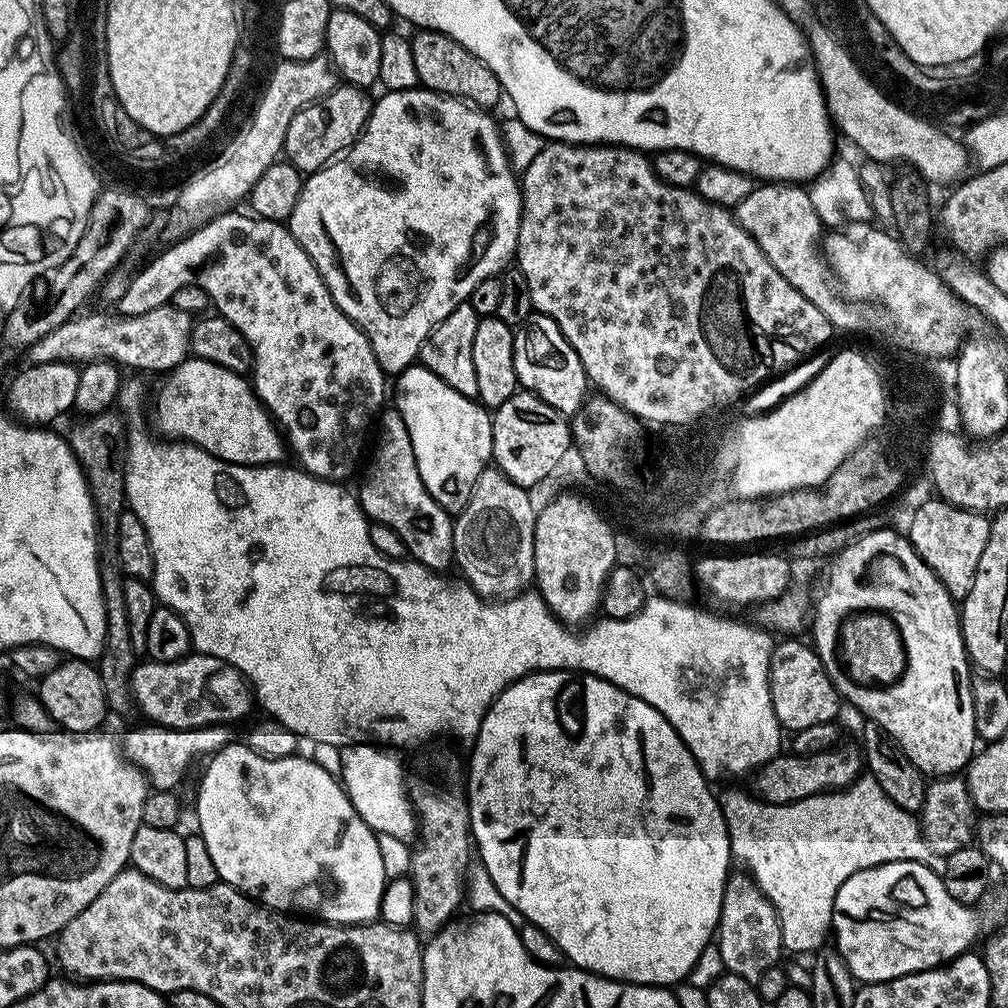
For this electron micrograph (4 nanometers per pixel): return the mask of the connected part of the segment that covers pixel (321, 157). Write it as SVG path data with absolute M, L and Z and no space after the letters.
M341 83L330 94L298 110L286 129L283 155L287 163L302 174L311 174L347 152L359 140L372 113L373 101L368 100L368 95L363 88Z

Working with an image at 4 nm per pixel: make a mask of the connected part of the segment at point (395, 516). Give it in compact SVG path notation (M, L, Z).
M388 406L379 413L378 428L380 437L376 440L376 449L372 452L372 461L368 464L368 473L364 476L364 485L358 491L358 499L364 515L369 521L390 526L402 538L407 555L415 563L433 570L444 570L453 563L452 525L453 517L445 508L434 502L418 474L414 458L414 442L410 442L410 430L402 422L395 406Z

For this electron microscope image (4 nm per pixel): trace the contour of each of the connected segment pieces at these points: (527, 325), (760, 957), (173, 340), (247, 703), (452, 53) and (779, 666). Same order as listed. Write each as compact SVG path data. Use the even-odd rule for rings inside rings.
M533 314L515 329L514 370L523 391L534 393L542 398L542 402L554 406L554 410L569 418L579 412L590 392L588 375L574 346L566 342L562 330L558 330L558 322L549 316Z
M733 871L724 887L718 943L725 969L753 982L760 979L766 970L781 963L780 952L784 948L782 930L776 908L768 895L755 883L747 871Z
M171 302L137 316L107 316L104 312L84 315L77 314L71 320L62 322L62 326L50 330L46 338L38 338L28 347L27 359L33 364L49 364L55 360L110 360L124 370L137 368L140 372L159 374L167 374L182 361L189 359L194 316L186 310L178 310Z
M189 654L183 660L153 660L148 664L137 663L132 670L132 698L137 709L141 708L149 716L153 725L177 730L204 730L208 724L228 724L231 720L240 720L254 708L254 692L239 667L223 664L221 657L211 654L195 656Z
M420 30L411 37L414 67L419 83L431 92L441 92L443 96L455 96L481 110L492 110L502 100L502 89L498 78L477 56L470 54L466 46L454 42L441 32Z
M784 638L772 649L768 663L768 689L772 695L774 714L781 729L792 728L793 733L806 730L819 723L831 724L840 712L841 697L832 679L826 674L815 647L803 644L800 638ZM808 647L808 648L807 648Z

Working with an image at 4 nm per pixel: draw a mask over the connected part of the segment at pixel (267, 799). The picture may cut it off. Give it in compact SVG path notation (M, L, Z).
M240 742L226 747L208 764L204 777L200 780L200 789L196 792L196 820L200 823L198 835L206 842L210 858L214 858L214 870L223 883L237 888L246 896L251 896L257 904L285 914L307 914L320 922L329 924L370 924L380 915L380 903L383 900L386 877L384 878L384 856L380 853L381 841L364 819L356 815L344 785L335 775L332 776L320 764L307 760L303 754L287 756L281 760L271 760L260 756L247 743Z

